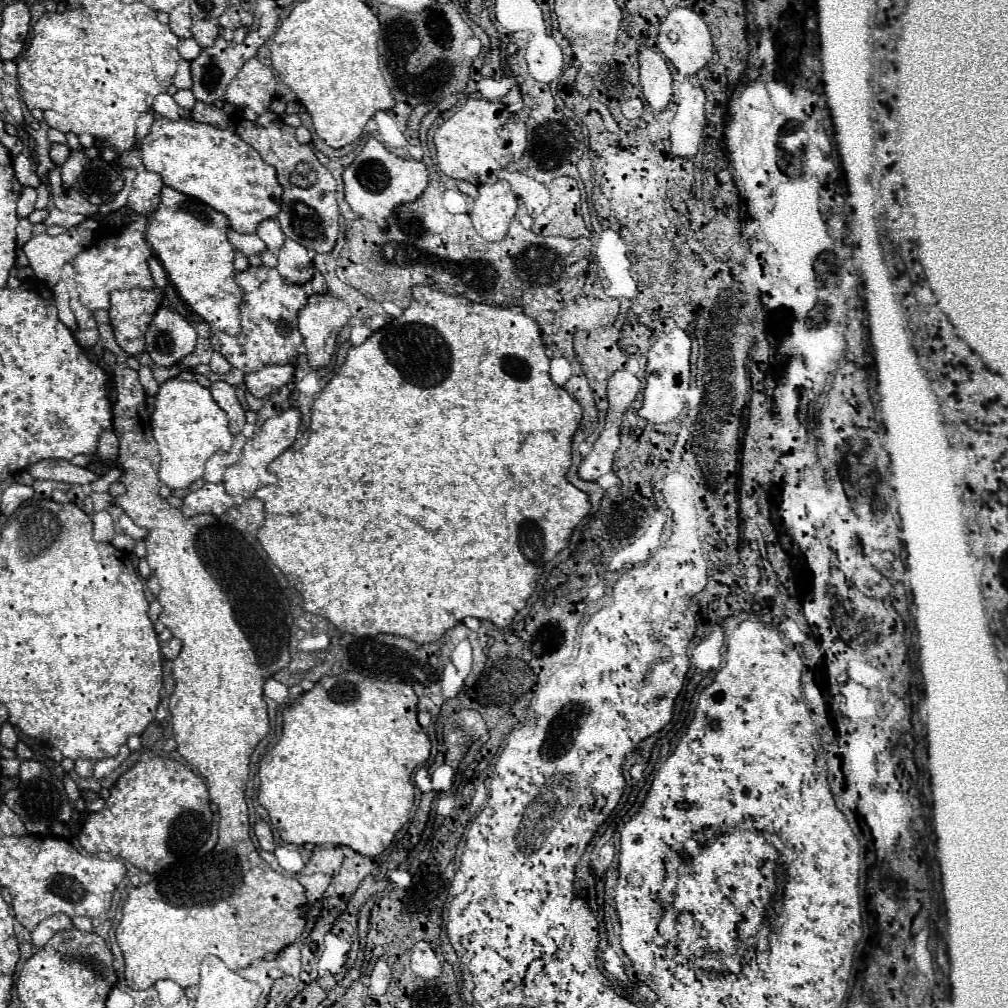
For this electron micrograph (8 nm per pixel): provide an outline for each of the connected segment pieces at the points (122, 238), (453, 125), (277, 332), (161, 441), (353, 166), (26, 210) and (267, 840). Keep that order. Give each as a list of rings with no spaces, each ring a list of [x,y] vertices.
[[[139,216],[133,224],[123,228],[119,234],[109,236],[111,240],[93,244],[91,248],[81,252],[73,260],[75,290],[79,294],[79,300],[87,308],[91,308],[91,310],[109,308],[109,294],[113,290],[127,290],[133,286],[143,286],[143,288],[153,286],[153,278],[145,264],[145,260],[151,256],[151,248],[145,238],[145,228],[147,228],[147,220],[145,220],[145,216]]]
[[[471,98],[435,130],[433,144],[437,150],[437,166],[443,174],[479,186],[495,182],[497,174],[507,168],[509,162],[521,158],[527,146],[525,124],[509,114],[501,102]]]
[[[247,266],[235,272],[237,284],[243,288],[241,302],[241,334],[229,336],[223,332],[211,334],[211,346],[241,372],[255,372],[269,364],[295,364],[303,338],[297,330],[297,312],[305,304],[307,294],[301,284],[291,284],[271,266]]]
[[[171,378],[161,384],[151,414],[153,438],[161,452],[161,470],[159,480],[169,488],[187,488],[193,480],[203,476],[205,462],[217,450],[229,450],[233,434],[229,432],[229,420],[217,402],[211,398],[211,392],[195,380]]]
[[[371,136],[355,160],[343,170],[341,178],[345,184],[345,200],[353,212],[367,220],[383,220],[397,204],[415,200],[425,190],[427,168],[421,160],[401,158],[389,152],[377,138]]]
[[[23,188],[17,200],[17,218],[27,218],[35,210],[35,200],[37,200],[35,188]]]
[[[259,820],[253,830],[255,830],[257,842],[259,842],[259,846],[261,846],[263,850],[273,850],[273,848],[275,848],[275,840],[273,840],[271,828],[269,828],[269,824],[267,824],[265,820]]]

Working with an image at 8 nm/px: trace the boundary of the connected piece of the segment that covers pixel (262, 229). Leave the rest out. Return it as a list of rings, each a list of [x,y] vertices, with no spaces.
[[[267,218],[267,220],[263,220],[263,222],[255,228],[255,234],[267,244],[267,248],[269,248],[273,254],[279,252],[281,244],[283,244],[283,238],[285,238],[275,218]]]

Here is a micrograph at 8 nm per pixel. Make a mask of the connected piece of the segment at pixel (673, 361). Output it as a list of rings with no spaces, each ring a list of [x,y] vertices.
[[[675,328],[663,334],[655,346],[647,352],[647,368],[645,368],[645,388],[643,402],[637,414],[653,424],[665,424],[677,418],[685,406],[685,392],[689,388],[689,348],[691,338]]]

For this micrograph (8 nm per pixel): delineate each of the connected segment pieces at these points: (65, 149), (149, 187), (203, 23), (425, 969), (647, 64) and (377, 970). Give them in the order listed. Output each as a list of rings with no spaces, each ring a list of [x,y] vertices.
[[[53,144],[51,150],[49,150],[49,156],[51,156],[51,160],[57,166],[61,166],[67,160],[67,156],[69,156],[69,146],[65,146],[65,144]]]
[[[139,170],[139,174],[133,180],[133,190],[129,194],[129,208],[137,214],[151,214],[159,206],[161,188],[163,182],[159,174]]]
[[[193,18],[191,32],[193,32],[193,38],[197,40],[197,44],[199,44],[201,48],[213,46],[215,38],[219,36],[217,24],[215,24],[213,20],[203,20],[203,18]]]
[[[417,942],[411,950],[411,970],[421,978],[437,978],[441,974],[441,962],[427,942]]]
[[[651,46],[639,48],[639,78],[647,104],[653,110],[663,110],[673,94],[673,78],[667,66],[667,58],[655,52]]]
[[[377,960],[369,978],[371,978],[371,992],[373,994],[383,994],[389,986],[389,980],[391,980],[391,970],[389,970],[387,962]]]

